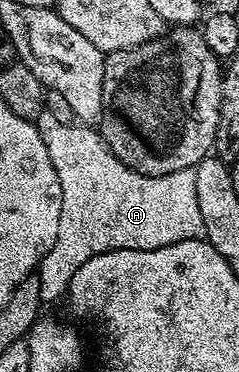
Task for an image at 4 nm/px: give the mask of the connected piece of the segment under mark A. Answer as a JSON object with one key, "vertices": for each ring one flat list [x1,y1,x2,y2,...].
{"vertices":[[46,109,34,121,50,152,50,160,54,164,54,172,58,172,58,184,62,188,62,220,58,220,58,240,54,240,54,248,46,252,38,267,41,303,48,304,55,298,63,299,68,293,68,285,74,272,78,272,78,268,82,268,86,260,102,252,153,250,166,244,205,237,206,220,198,204,196,176,192,170,179,170,157,178,139,174,122,164,122,160,118,160,114,152,110,152,110,148,100,137,99,129,88,124,61,124]]}

